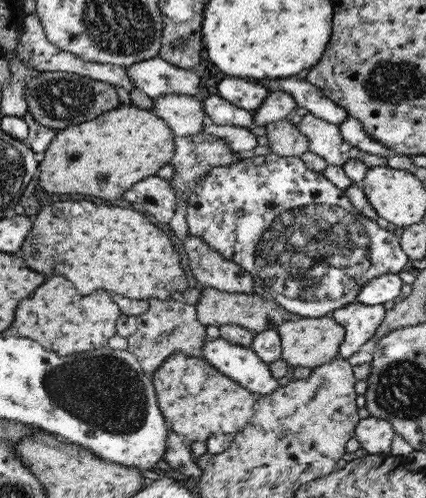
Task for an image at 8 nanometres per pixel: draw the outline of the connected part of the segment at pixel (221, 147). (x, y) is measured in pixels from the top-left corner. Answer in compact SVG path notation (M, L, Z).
M203 129L194 135L174 135L172 138L173 154L169 159L168 164L173 166L174 174L169 185L176 197L176 209L173 216L168 222L169 228L173 231L180 240L183 240L184 236L188 234L188 228L185 220L185 209L190 196L192 188L201 181L201 177L205 177L205 174L210 172L214 166L227 166L228 164L235 164L242 158L242 153L231 151L225 141L217 139L204 132Z

